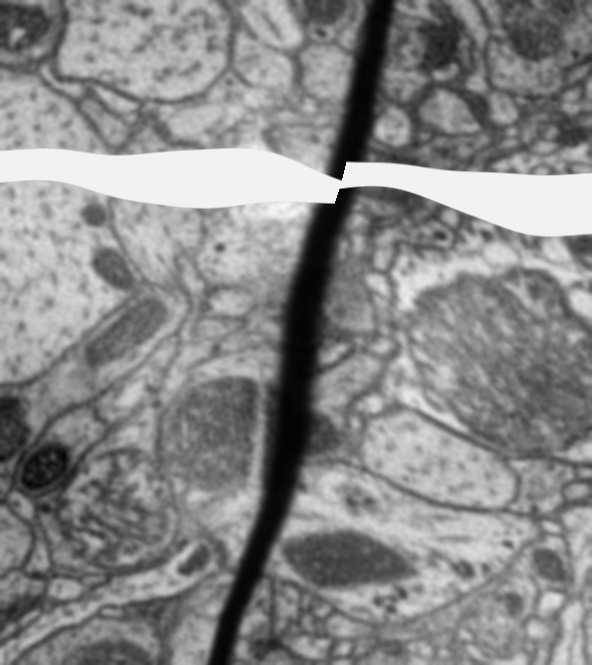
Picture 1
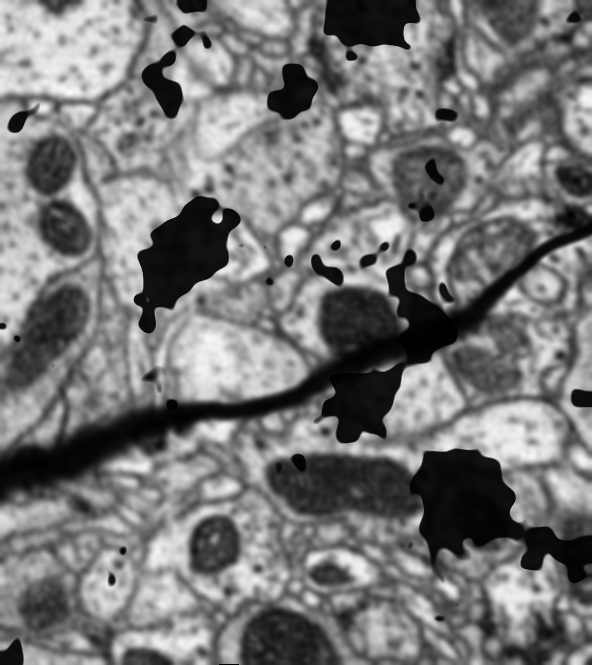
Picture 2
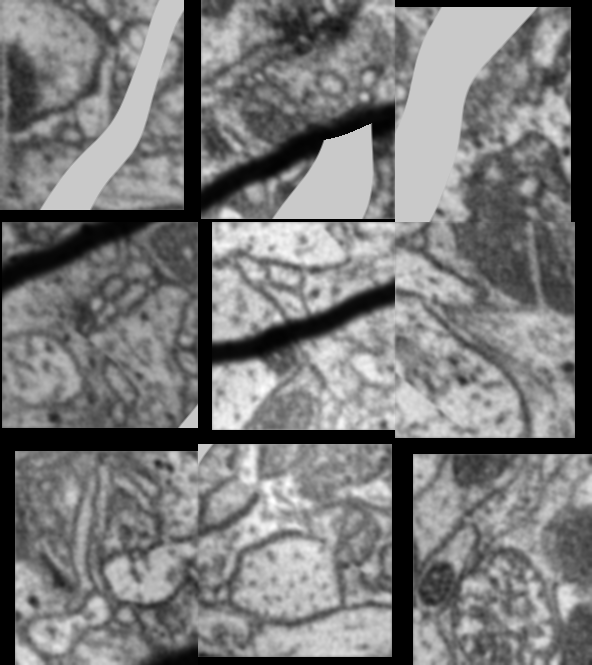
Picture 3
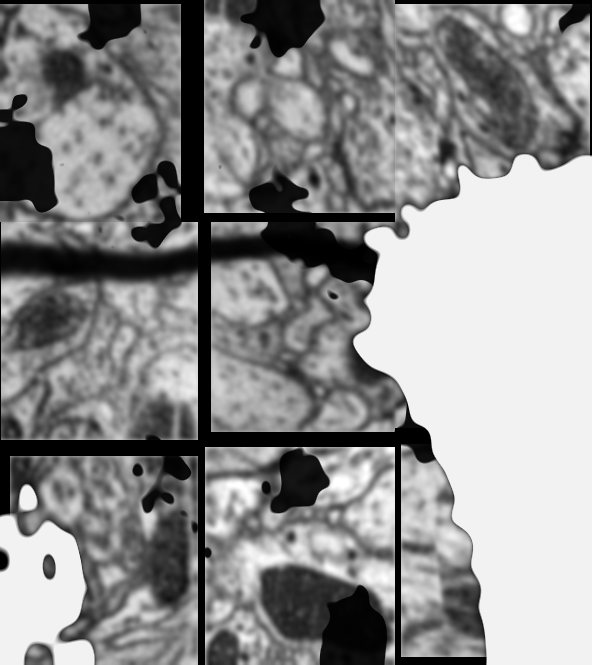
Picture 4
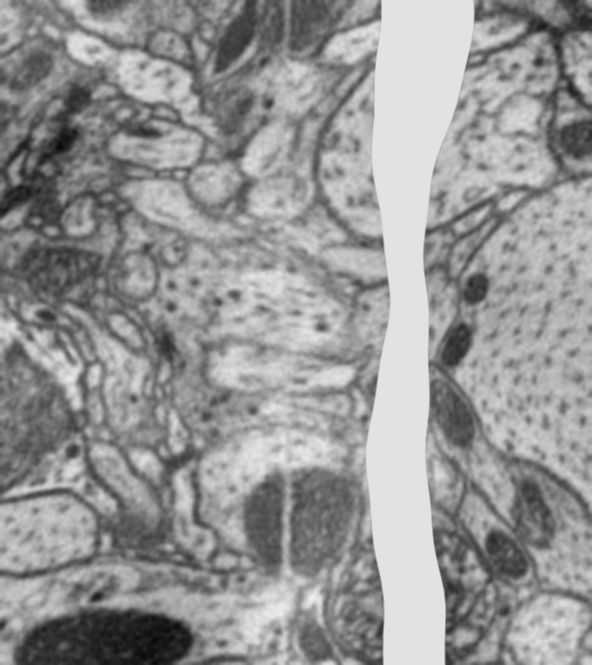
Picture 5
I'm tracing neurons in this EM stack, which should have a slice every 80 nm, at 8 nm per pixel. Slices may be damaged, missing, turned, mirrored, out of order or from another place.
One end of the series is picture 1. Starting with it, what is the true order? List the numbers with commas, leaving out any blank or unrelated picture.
1, 5, 3, 4, 2

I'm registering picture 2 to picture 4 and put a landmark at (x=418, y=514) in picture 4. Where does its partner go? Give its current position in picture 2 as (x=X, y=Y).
(x=414, y=392)

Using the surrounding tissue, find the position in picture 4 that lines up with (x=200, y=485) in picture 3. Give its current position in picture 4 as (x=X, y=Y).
(x=375, y=383)

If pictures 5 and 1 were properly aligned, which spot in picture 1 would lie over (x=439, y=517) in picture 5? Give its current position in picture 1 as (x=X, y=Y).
(x=129, y=435)

